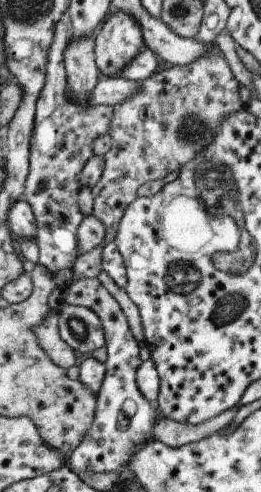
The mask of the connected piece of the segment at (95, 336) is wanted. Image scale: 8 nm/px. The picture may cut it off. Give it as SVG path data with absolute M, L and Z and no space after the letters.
M61 305L57 310L57 331L61 341L79 353L92 353L104 345L99 317L87 307Z

